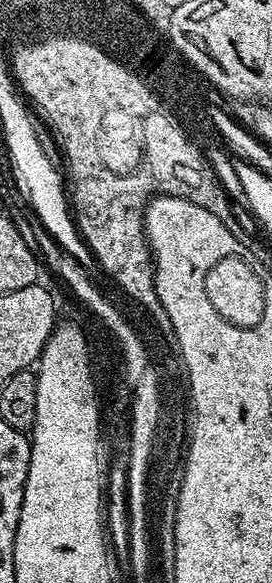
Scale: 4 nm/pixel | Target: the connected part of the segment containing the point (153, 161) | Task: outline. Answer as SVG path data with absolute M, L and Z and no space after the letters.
M60 36L57 42L22 48L17 59L18 81L24 94L30 92L29 102L34 107L38 106L43 121L50 126L58 142L57 150L62 150L66 158L64 167L68 172L68 199L78 231L86 234L90 243L94 244L98 258L121 280L127 291L137 295L146 309L157 308L159 302L154 288L154 260L150 244L146 242L144 216L147 203L159 193L187 199L192 201L192 205L200 205L216 213L216 217L224 221L224 225L240 242L249 244L251 240L249 233L242 228L241 221L234 216L235 208L222 186L221 178L203 166L202 159L196 154L193 138L178 131L165 115L154 109L156 104L150 94L143 90L142 84L130 78L119 60L109 53L109 50L88 40Z

